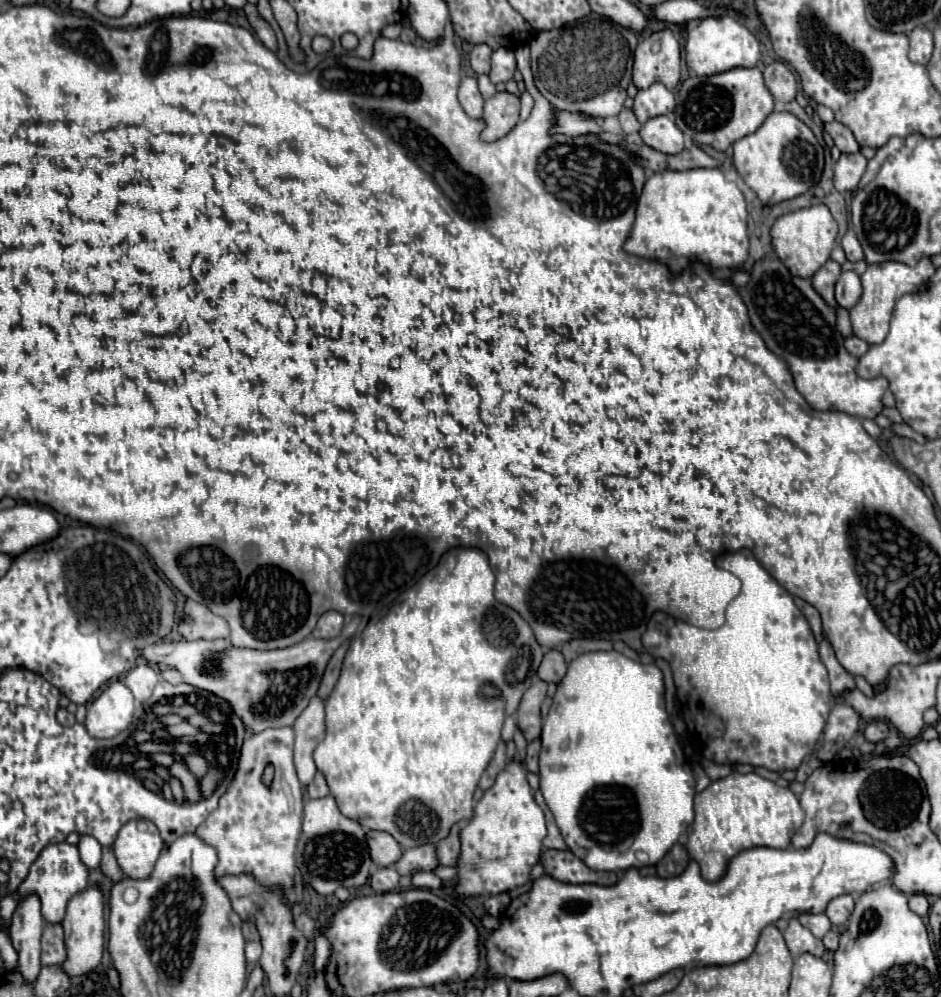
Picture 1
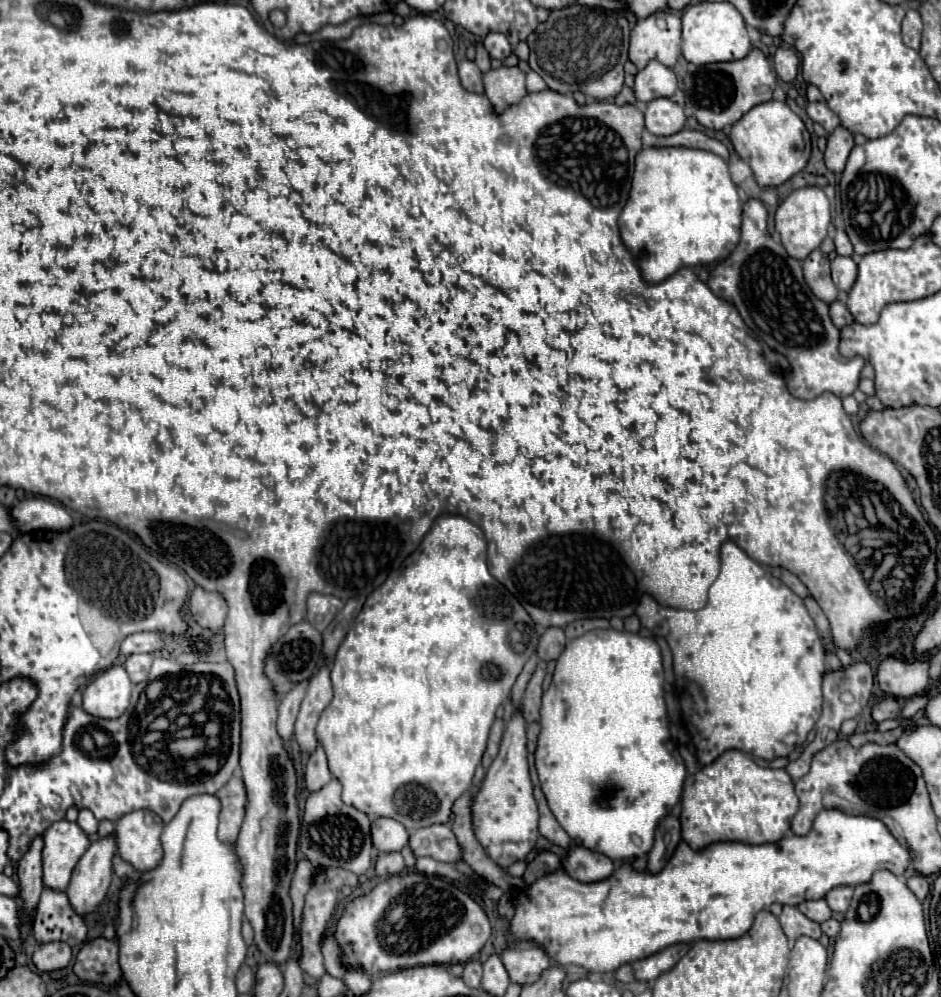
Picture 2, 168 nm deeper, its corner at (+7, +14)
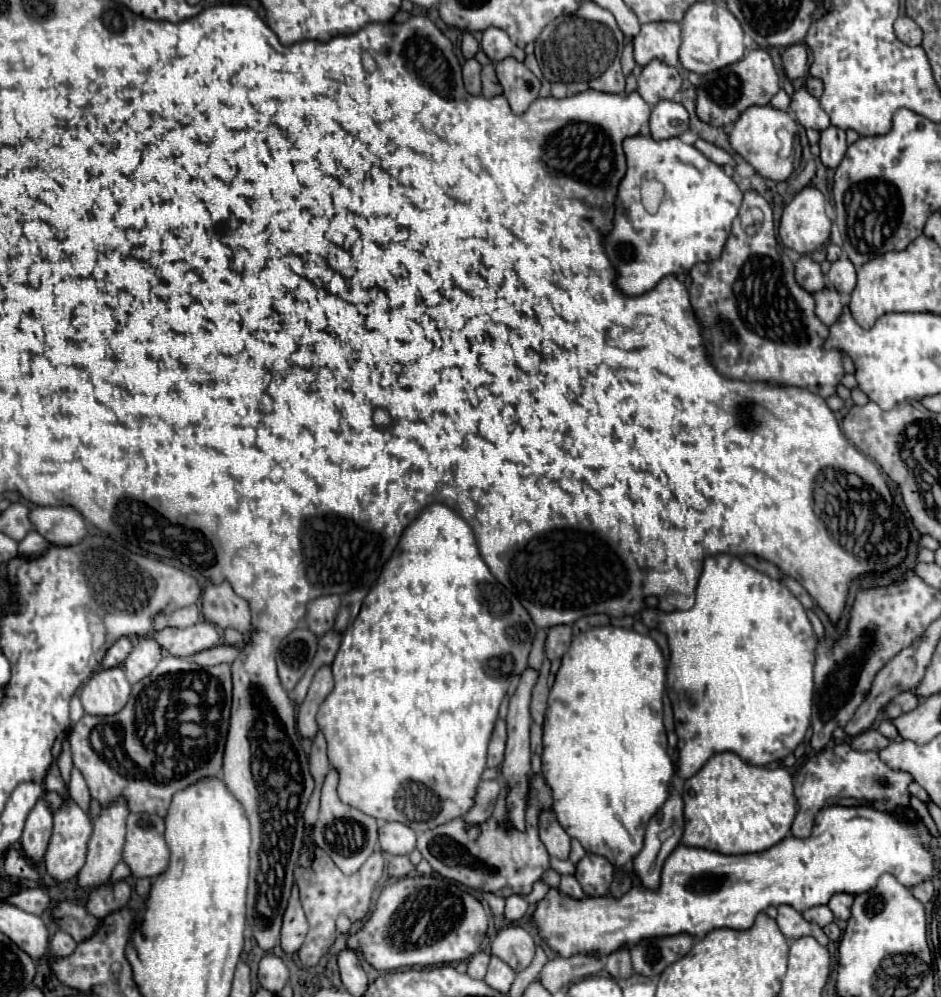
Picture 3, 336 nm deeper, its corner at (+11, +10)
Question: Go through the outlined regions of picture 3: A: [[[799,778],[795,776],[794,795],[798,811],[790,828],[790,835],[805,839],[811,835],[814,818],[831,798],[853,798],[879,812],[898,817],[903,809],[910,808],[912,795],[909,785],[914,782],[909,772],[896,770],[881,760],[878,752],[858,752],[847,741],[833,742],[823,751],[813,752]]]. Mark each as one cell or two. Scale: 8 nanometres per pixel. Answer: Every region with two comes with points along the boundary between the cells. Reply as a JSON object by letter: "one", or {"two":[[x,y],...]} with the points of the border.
{"A":"one"}

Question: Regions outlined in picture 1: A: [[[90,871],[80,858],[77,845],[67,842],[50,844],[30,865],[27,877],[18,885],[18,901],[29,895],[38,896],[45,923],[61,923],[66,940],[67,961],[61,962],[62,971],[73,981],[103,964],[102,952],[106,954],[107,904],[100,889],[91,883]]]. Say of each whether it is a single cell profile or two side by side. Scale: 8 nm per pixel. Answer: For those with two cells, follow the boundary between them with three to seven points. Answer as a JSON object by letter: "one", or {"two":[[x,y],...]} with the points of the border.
{"A":{"two":[[91,883],[84,889],[81,889],[67,903],[61,923]]}}

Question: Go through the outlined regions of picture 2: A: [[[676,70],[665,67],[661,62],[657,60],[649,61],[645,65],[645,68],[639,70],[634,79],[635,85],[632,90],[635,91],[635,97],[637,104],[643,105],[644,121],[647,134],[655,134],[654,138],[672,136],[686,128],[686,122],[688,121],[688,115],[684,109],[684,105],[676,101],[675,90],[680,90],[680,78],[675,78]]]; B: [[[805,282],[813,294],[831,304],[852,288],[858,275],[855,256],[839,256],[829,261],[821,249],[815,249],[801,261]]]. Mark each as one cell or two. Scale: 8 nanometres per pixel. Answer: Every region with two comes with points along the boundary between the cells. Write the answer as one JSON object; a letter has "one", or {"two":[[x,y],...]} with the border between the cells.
{"A":{"two":[[674,98],[662,96],[642,104]]},"B":{"two":[[830,262],[831,279],[841,293]]}}

